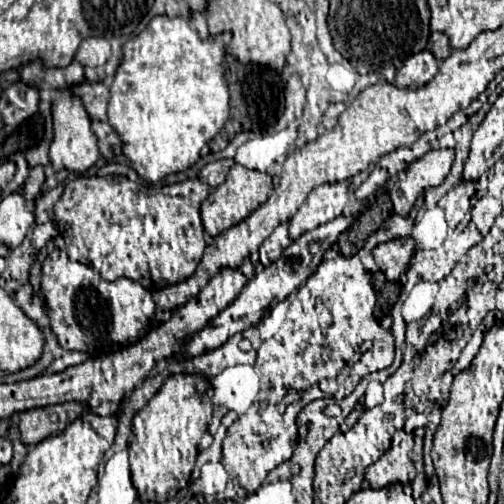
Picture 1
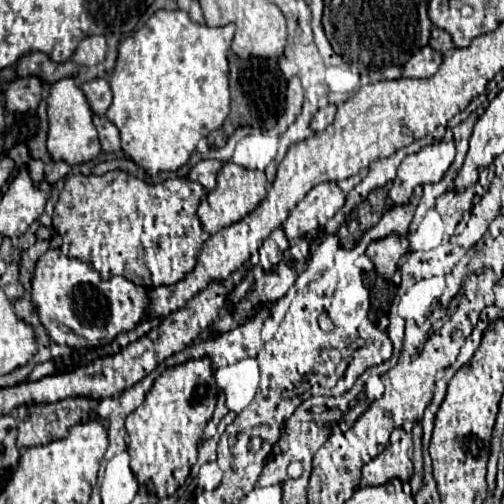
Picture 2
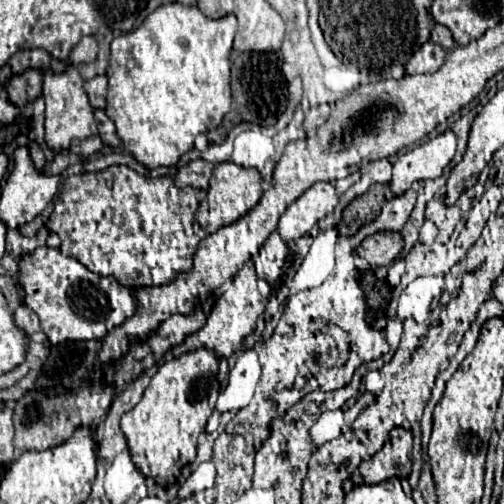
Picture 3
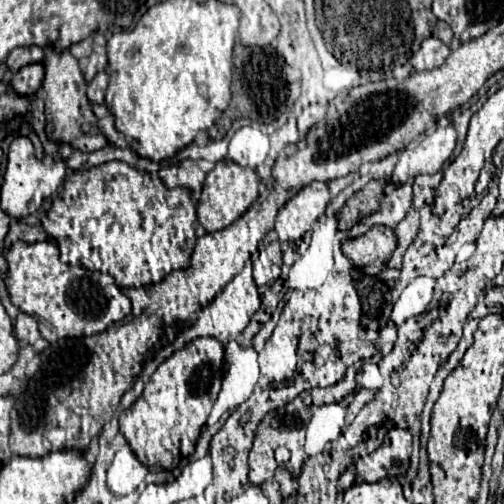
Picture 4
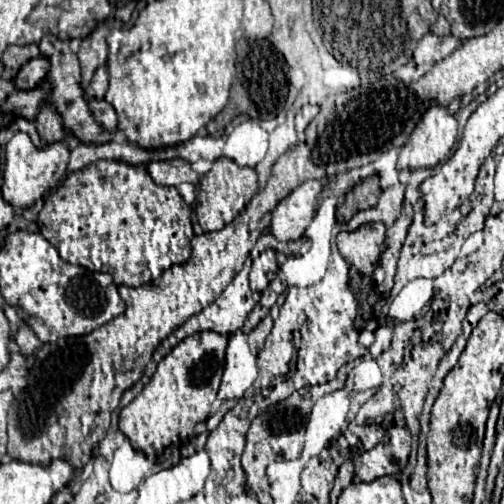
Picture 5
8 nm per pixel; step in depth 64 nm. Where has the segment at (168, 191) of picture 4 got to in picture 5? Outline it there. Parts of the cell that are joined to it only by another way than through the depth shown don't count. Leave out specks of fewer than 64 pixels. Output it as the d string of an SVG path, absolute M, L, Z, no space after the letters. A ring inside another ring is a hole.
M100 160L70 172L52 194L52 212L50 196L46 198L38 226L50 244L56 240L56 248L66 262L110 272L116 286L142 286L168 268L184 264L190 258L194 238L192 208L180 192L154 184L146 168L120 160Z

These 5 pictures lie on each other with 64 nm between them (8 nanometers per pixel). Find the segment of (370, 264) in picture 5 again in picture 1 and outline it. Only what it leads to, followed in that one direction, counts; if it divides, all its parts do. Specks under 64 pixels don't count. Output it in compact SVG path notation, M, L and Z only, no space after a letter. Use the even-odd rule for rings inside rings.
M398 238L386 244L378 244L372 254L386 278L398 280L408 270L408 260L412 260L412 252L416 252L416 240Z

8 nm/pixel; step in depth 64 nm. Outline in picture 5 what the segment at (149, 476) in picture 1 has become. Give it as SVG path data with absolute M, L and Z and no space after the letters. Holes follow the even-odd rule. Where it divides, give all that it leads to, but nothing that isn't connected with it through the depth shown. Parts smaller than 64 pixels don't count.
M200 332L182 340L160 364L144 390L120 412L120 430L142 454L162 454L174 444L186 444L194 426L204 422L216 400L224 372L228 338L216 332Z

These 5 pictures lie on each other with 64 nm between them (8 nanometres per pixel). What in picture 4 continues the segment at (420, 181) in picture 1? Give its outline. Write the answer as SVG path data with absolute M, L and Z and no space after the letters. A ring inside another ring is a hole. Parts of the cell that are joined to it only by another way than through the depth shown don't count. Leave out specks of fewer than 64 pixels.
M442 124L404 148L392 172L392 184L400 186L420 174L436 174L452 158L456 148L456 130L452 124Z

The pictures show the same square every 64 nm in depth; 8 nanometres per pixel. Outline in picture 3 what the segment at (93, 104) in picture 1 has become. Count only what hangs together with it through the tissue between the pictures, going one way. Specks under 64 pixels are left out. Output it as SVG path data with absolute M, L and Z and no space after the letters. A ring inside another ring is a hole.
M96 76L92 80L86 80L84 90L86 90L88 98L90 98L92 108L98 108L98 110L106 108L106 96L108 96L108 80L106 80L106 76Z

